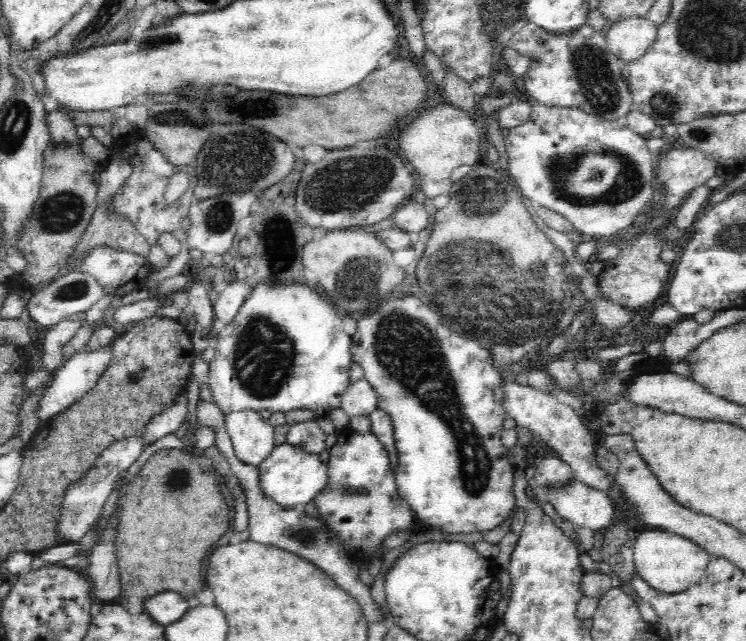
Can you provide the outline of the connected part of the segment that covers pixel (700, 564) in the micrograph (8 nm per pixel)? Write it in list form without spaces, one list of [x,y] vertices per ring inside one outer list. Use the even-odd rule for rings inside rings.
[[[662,530],[641,532],[633,544],[635,572],[660,593],[675,594],[687,590],[689,586],[700,582],[709,562],[709,554],[700,545],[680,535]]]

